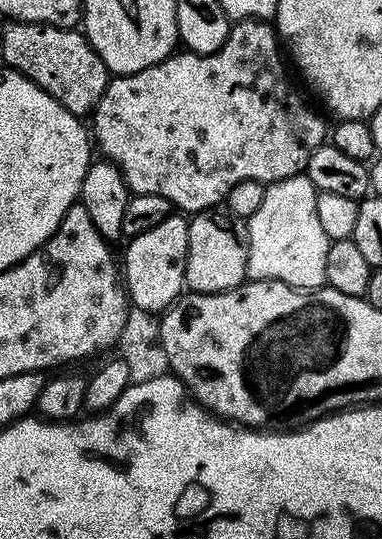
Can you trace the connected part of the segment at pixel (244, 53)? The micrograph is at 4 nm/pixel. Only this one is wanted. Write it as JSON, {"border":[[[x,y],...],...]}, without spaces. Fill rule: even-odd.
{"border":[[[239,19],[231,26],[222,50],[215,55],[175,53],[148,69],[140,69],[140,73],[111,78],[92,112],[93,142],[97,150],[102,150],[101,158],[120,169],[130,192],[164,197],[171,208],[182,213],[217,208],[232,185],[240,181],[269,185],[301,175],[308,157],[327,138],[328,123],[326,127],[294,88],[285,62],[273,22]]]}

